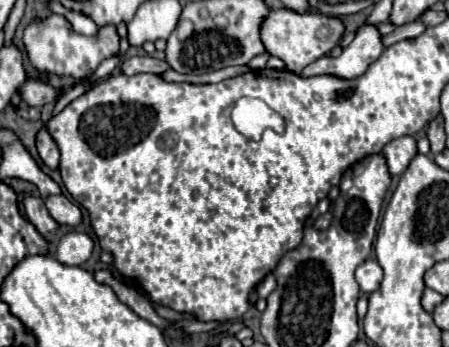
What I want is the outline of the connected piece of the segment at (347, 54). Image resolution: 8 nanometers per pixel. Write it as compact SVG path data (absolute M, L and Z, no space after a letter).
M364 23L358 27L354 41L338 57L322 57L302 69L302 77L310 75L336 75L352 79L362 75L370 63L374 63L384 49L382 35L376 25Z

